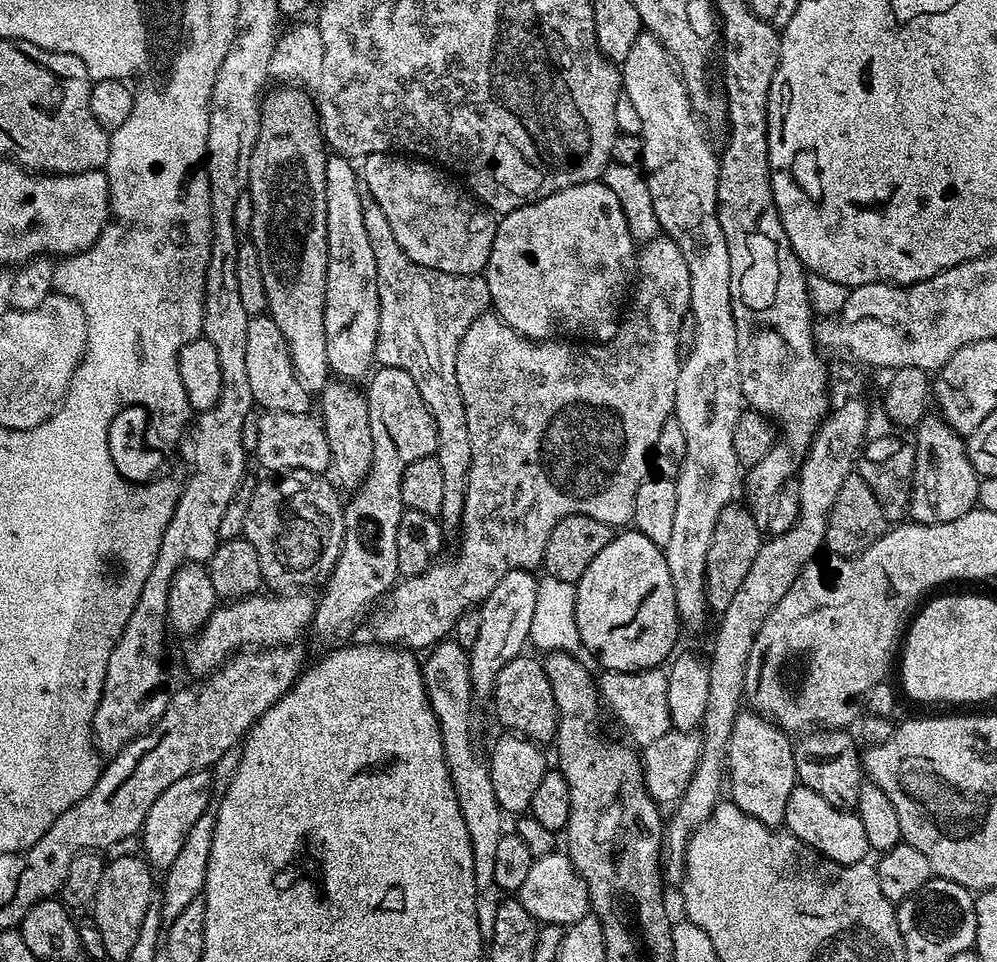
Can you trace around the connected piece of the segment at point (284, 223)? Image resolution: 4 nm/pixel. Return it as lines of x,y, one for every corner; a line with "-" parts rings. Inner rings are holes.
276,86
272,93
269,91
263,97
260,105
260,133
256,139
254,150
250,154
250,174
248,175
248,186
246,195
252,200
254,206
254,218
250,229
250,242
258,250
258,262
260,263
260,277
264,287
264,298
266,301
267,315
272,317
286,346
290,350
290,362
294,366
294,372
298,374
298,380
306,390
318,394
328,385
330,369
326,358
326,322
324,311
326,310
326,274
328,273
328,239
326,238
326,162
329,153
326,151
324,134
320,130
320,118
316,111
315,99
305,89
299,86

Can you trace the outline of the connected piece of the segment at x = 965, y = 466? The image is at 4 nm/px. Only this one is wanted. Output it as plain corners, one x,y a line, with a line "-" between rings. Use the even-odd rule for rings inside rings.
939,414
924,415
916,425
914,435
916,457
912,497
908,507
911,519
917,524
941,524
962,518
962,514
977,507
981,481
968,457
965,437
959,436

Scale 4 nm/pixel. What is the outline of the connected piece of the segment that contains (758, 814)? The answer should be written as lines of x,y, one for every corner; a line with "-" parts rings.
742,710
734,718
734,730
730,730
726,780
730,788
732,784
731,803
766,826
783,825
786,802
798,787
794,744
789,733
755,710

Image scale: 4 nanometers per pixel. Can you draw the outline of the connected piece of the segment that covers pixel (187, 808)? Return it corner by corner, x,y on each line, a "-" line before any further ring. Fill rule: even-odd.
208,770
186,774
186,778
178,778
178,782
173,782
168,789
162,790
162,794
158,794
154,806
150,806
150,814
146,814
144,827
138,833
142,855
153,869
166,870
172,865
174,858
178,858
178,850
182,850
182,842
186,842
186,834
190,834
202,810
211,803
212,774

